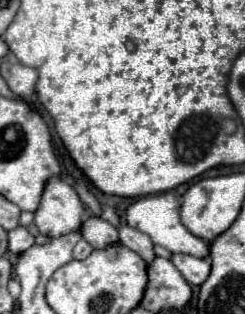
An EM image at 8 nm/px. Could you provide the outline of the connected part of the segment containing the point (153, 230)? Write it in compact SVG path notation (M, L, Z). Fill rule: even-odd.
M158 193L152 197L142 197L136 203L132 203L126 211L126 221L130 227L150 235L150 239L154 241L154 245L158 243L166 243L166 247L172 253L186 253L186 255L194 255L194 257L208 257L208 245L204 239L192 235L180 221L180 201L176 195L172 193Z

